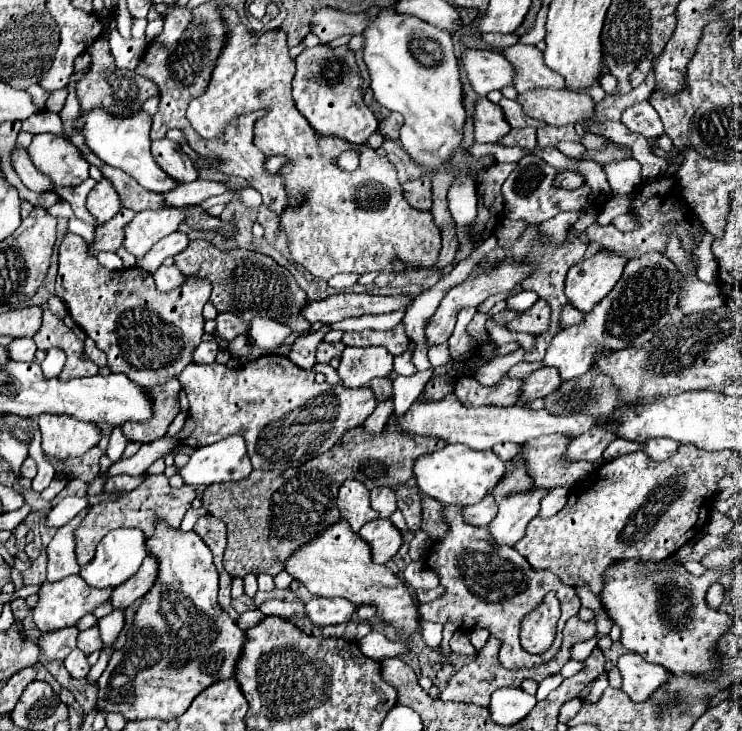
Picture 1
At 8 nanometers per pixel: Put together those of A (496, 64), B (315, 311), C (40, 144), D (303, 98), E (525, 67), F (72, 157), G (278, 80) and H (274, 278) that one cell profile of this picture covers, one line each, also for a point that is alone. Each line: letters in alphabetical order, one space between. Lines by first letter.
A
B
C F
D
E
G
H

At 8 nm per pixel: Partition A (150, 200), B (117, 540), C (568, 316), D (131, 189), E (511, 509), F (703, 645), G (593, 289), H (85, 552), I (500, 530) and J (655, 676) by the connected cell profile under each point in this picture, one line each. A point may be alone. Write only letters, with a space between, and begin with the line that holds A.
A D
B
C
E I
F
G
H
J

